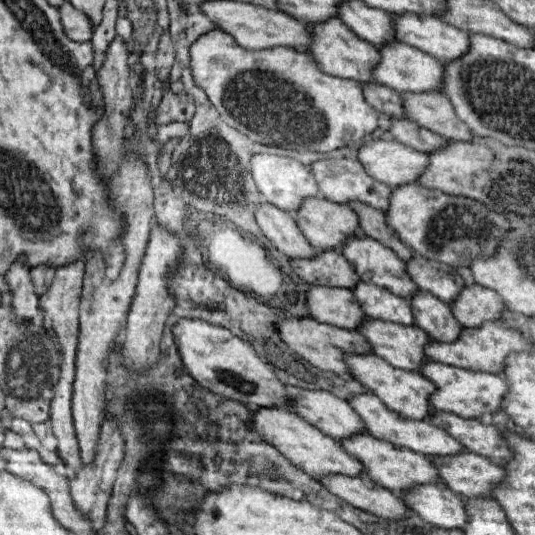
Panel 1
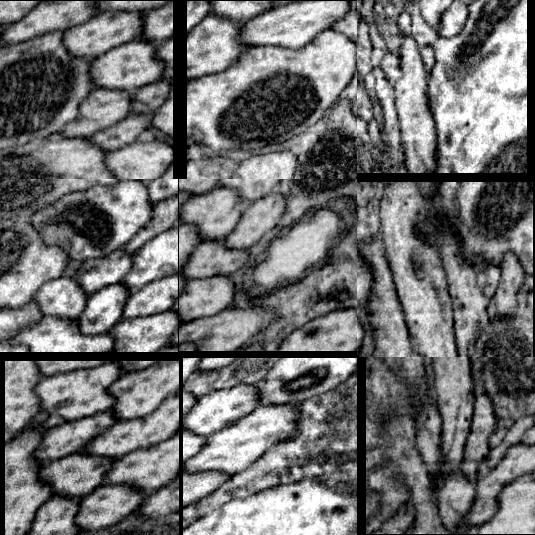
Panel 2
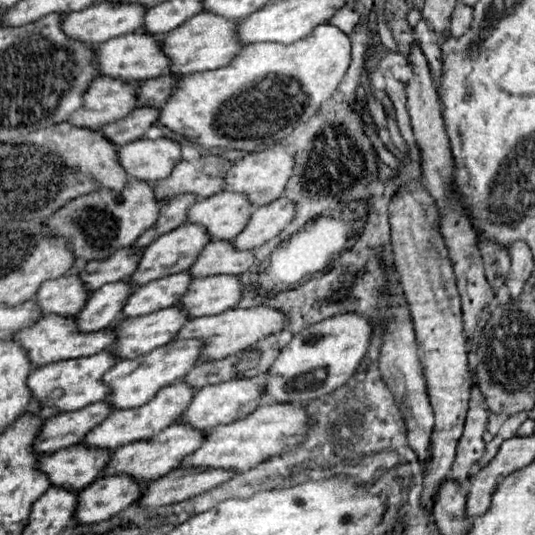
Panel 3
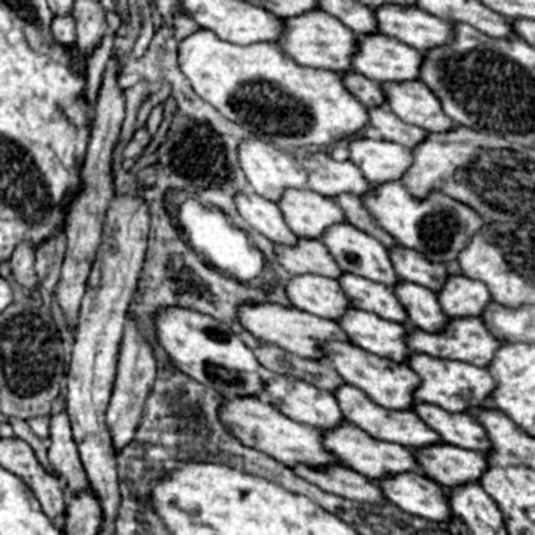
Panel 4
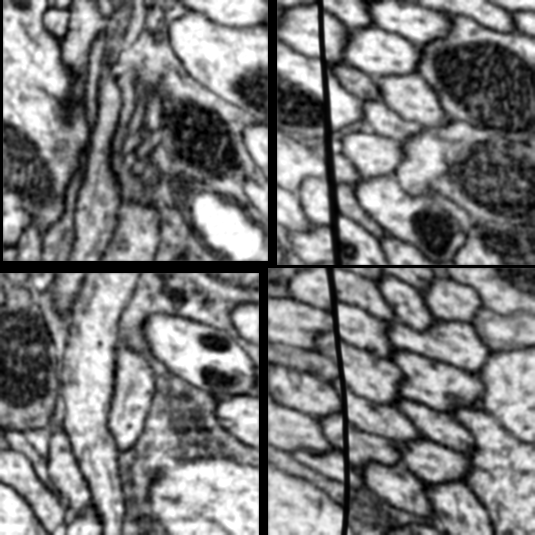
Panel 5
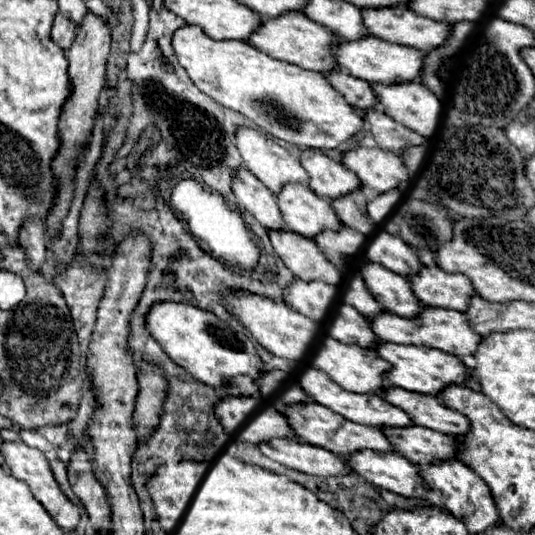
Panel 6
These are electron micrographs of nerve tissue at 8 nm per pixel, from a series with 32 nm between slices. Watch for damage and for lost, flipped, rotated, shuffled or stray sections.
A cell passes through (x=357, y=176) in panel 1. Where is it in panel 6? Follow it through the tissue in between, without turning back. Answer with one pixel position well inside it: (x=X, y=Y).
(x=329, y=179)

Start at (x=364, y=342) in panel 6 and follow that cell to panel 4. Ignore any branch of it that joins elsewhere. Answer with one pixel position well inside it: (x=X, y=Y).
(x=389, y=340)

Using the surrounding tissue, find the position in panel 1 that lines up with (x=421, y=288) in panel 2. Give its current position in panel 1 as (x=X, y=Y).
(x=111, y=285)

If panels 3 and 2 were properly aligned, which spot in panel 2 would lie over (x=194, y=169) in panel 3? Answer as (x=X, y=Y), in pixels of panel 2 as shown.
(x=202, y=170)

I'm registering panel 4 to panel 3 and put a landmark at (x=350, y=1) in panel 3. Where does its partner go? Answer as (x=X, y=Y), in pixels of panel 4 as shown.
(x=182, y=8)

